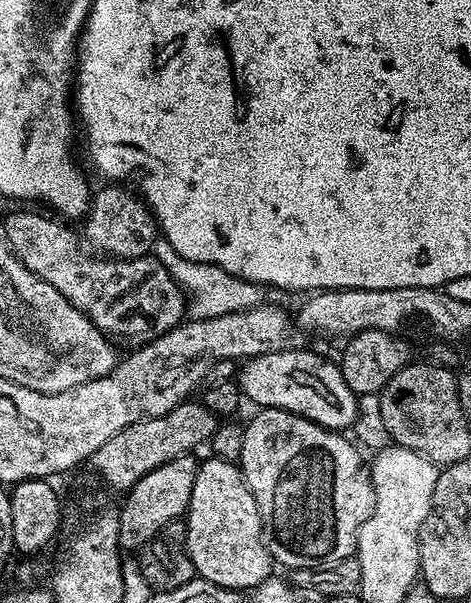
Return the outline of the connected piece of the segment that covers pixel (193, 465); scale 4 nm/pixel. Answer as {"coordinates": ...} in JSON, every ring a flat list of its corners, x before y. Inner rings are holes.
{"coordinates":[[192,454,180,455,171,461,167,461,167,465,159,465,159,469,151,469,151,473,147,473,147,477,139,477,139,481,135,481,135,485,129,488,124,496,125,504,119,507,119,541,122,548,140,549,146,543,150,543,161,530,173,519,181,519,188,512,189,502,191,501,191,489,195,485,195,477,197,476,198,460,193,460]]}

